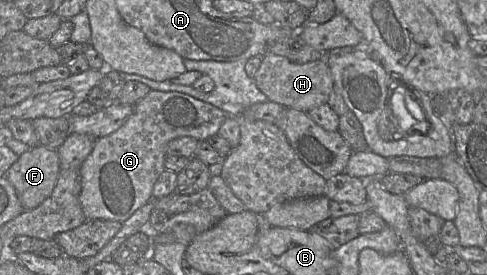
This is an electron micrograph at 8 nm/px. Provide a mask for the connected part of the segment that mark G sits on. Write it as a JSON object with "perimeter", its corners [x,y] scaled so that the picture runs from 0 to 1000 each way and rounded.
{"perimeter":[[[363,331],[308,335],[275,378],[273,411],[236,480],[195,505],[191,542],[162,607],[166,698],[162,731],[177,796],[214,796],[253,811],[283,756],[312,724],[312,691],[339,618],[343,524],[368,498],[390,495],[419,513],[448,484],[468,418],[448,389]]]}

